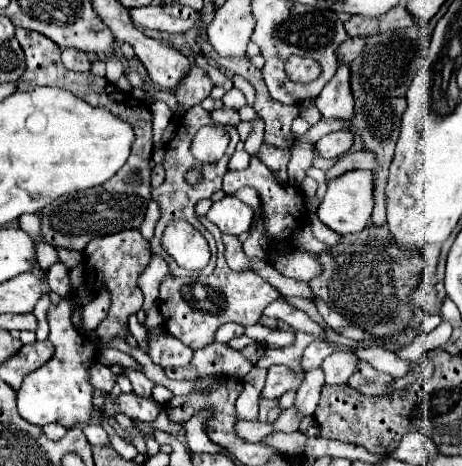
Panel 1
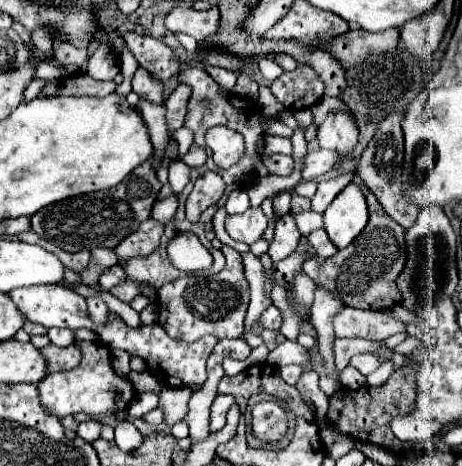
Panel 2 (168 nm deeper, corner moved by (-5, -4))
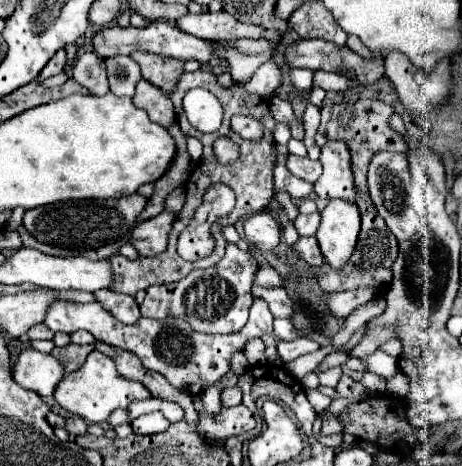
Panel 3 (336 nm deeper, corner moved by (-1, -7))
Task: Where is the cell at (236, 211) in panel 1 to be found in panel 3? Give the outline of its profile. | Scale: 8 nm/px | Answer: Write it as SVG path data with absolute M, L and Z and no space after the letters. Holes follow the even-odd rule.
M266 210L256 212L244 222L244 236L246 240L262 252L274 250L280 242L280 226Z

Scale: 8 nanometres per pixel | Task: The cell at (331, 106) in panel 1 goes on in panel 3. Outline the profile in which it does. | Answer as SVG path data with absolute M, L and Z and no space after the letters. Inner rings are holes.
M330 142L322 148L320 162L324 166L322 176L314 184L314 192L322 200L348 200L356 202L354 176L350 170L350 152L342 142Z

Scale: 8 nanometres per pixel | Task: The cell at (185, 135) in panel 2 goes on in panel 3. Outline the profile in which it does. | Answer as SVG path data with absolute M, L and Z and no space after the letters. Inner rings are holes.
M187 136L187 149L191 160L199 162L203 152L201 142L193 136Z

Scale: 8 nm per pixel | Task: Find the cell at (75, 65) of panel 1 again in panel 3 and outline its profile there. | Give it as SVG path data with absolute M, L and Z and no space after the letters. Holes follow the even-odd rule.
M58 50L52 58L50 58L50 62L42 68L42 72L38 74L38 82L44 82L46 78L50 78L50 76L54 76L54 74L60 74L62 70L64 70L64 64L66 64L66 50Z

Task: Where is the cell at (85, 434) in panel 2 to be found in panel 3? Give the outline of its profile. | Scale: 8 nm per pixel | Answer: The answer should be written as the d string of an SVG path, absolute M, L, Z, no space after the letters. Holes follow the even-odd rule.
M68 416L64 428L66 428L70 434L74 434L74 436L86 434L86 422L84 422L82 418L78 418L78 416Z

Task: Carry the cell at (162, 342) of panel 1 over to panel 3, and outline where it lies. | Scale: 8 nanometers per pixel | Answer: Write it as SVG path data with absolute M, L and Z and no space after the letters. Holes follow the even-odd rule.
M254 298L248 324L242 328L242 332L222 336L222 334L194 332L190 324L186 324L186 320L140 318L136 324L128 326L128 324L122 324L118 318L114 318L108 310L104 310L100 302L74 304L74 302L60 300L50 306L50 312L46 314L44 324L54 332L64 332L64 334L86 330L98 342L106 342L106 344L134 352L142 360L144 368L160 372L174 388L184 390L188 394L202 394L208 386L216 384L224 374L230 372L230 360L234 352L244 352L244 346L248 344L248 340L272 332L272 314L266 306L266 300Z

